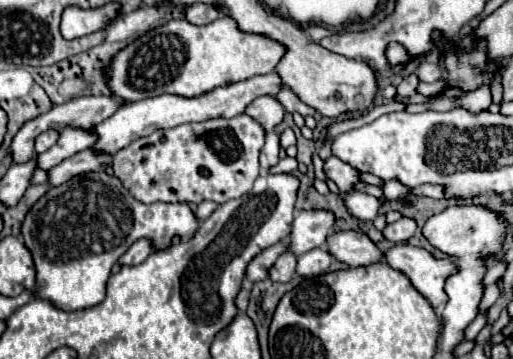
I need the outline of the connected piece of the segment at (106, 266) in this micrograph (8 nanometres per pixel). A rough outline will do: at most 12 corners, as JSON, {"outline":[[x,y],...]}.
{"outline":[[115,176],[51,188],[23,220],[35,294],[101,304],[135,240],[165,248],[199,222],[143,204]]}

